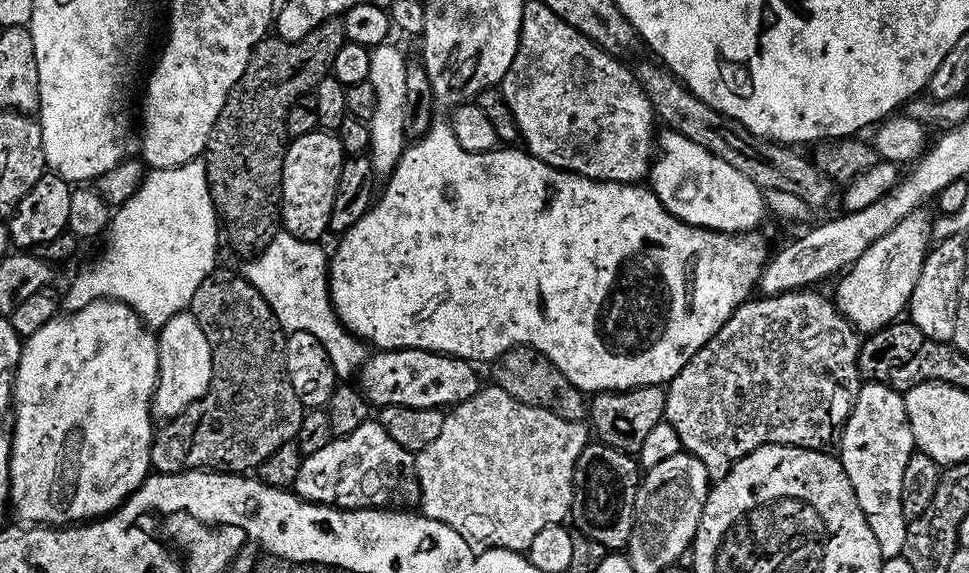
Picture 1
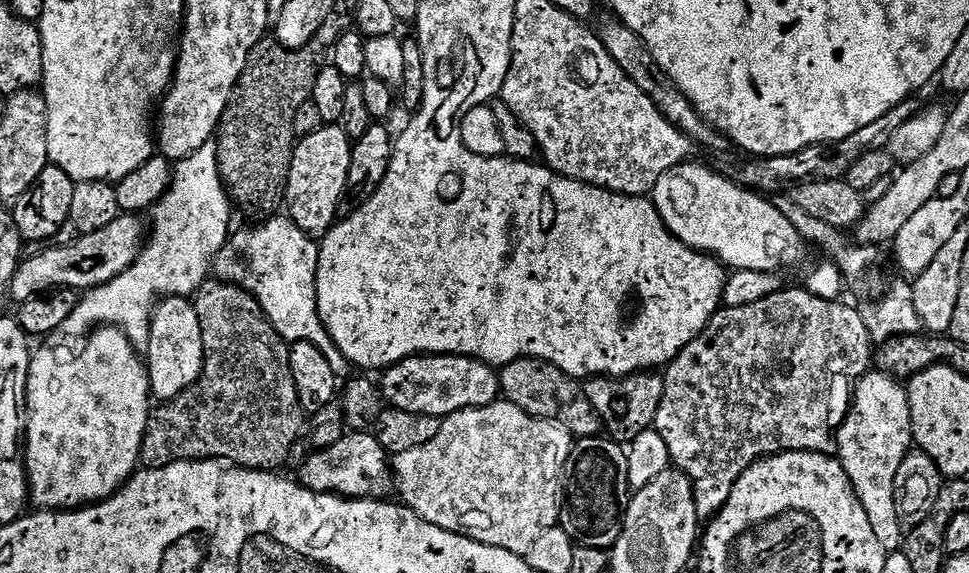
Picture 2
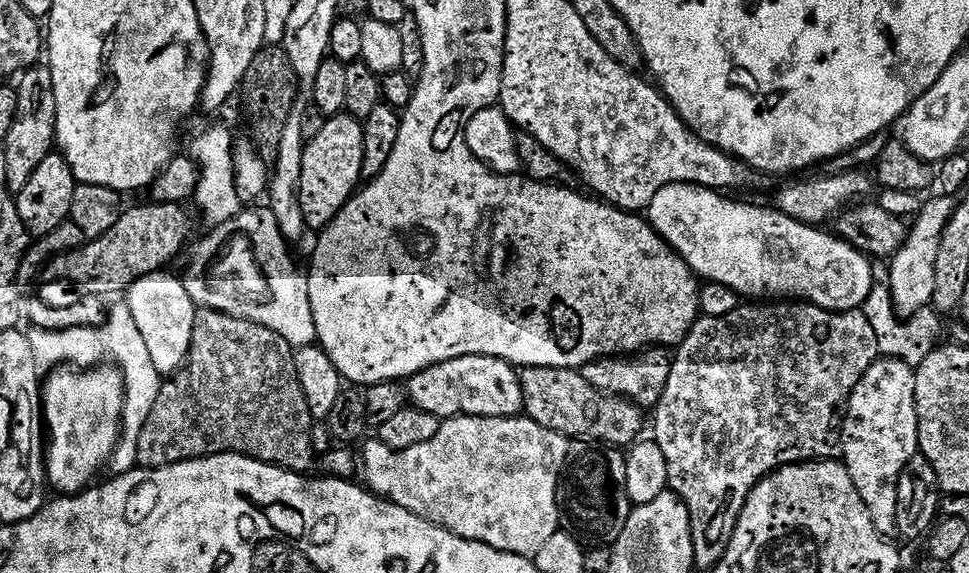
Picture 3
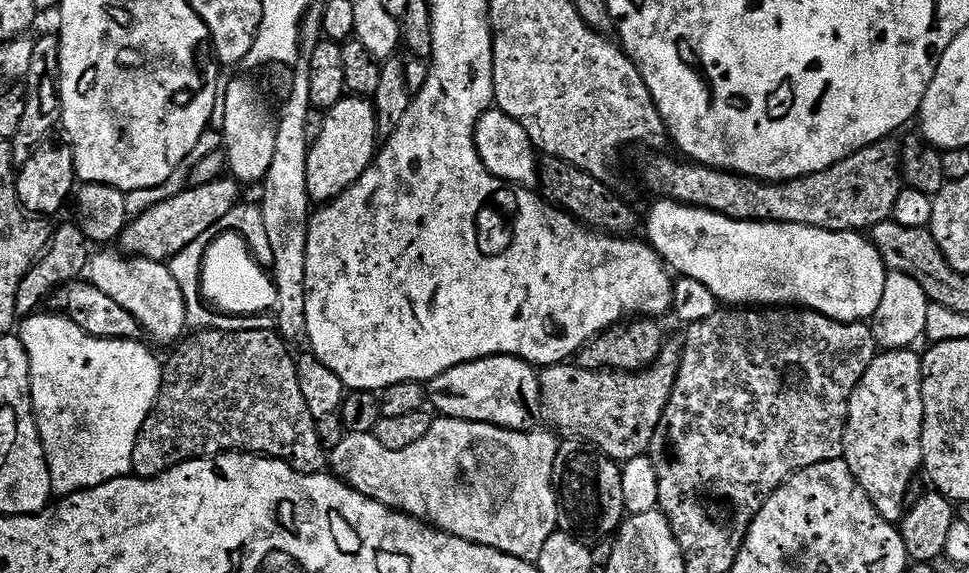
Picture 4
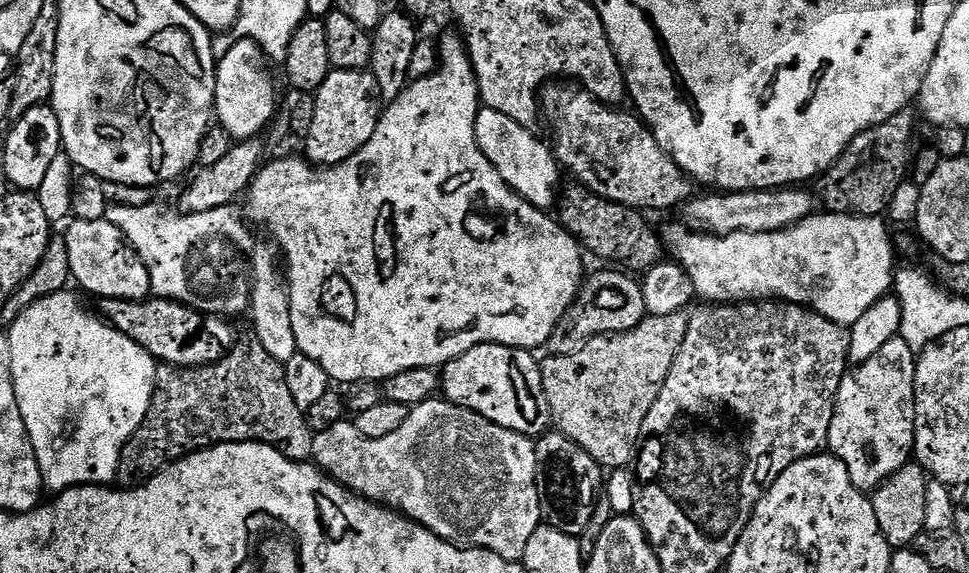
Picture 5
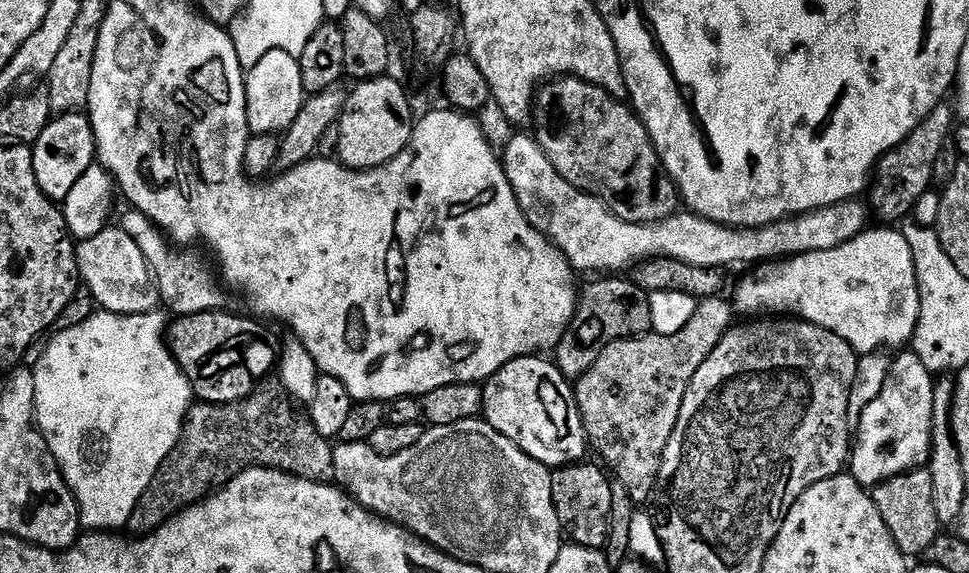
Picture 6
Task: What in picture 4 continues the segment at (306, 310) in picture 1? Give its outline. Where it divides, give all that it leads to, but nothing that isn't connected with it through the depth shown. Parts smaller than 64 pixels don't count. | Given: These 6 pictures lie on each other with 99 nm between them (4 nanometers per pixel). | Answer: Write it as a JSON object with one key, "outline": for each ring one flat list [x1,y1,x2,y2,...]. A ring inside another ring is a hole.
{"outline":[[237,204,232,208,226,217,222,218,221,222,215,223,214,226,210,226,210,229,206,230,205,234,202,234,201,238,196,238,190,246,186,246,185,250,182,250,176,256,172,257,169,261,169,268,171,273,174,274,175,281,178,282,179,288,183,292,184,301,187,302,188,319,189,323,196,328,205,328,208,330,215,330,219,332,256,332,263,331,266,324,264,324,265,317,263,315,258,316,236,316,232,314,225,314,217,310,213,310,208,307,203,298,201,286,201,272,200,265,203,259,203,251,206,249,207,236,218,236,220,230,224,228,243,228,244,237,248,241,248,245,251,248,251,253,254,259,263,268,273,267,273,247,270,246,269,234,266,231,265,220,262,218,262,212,259,205,253,204]]}

